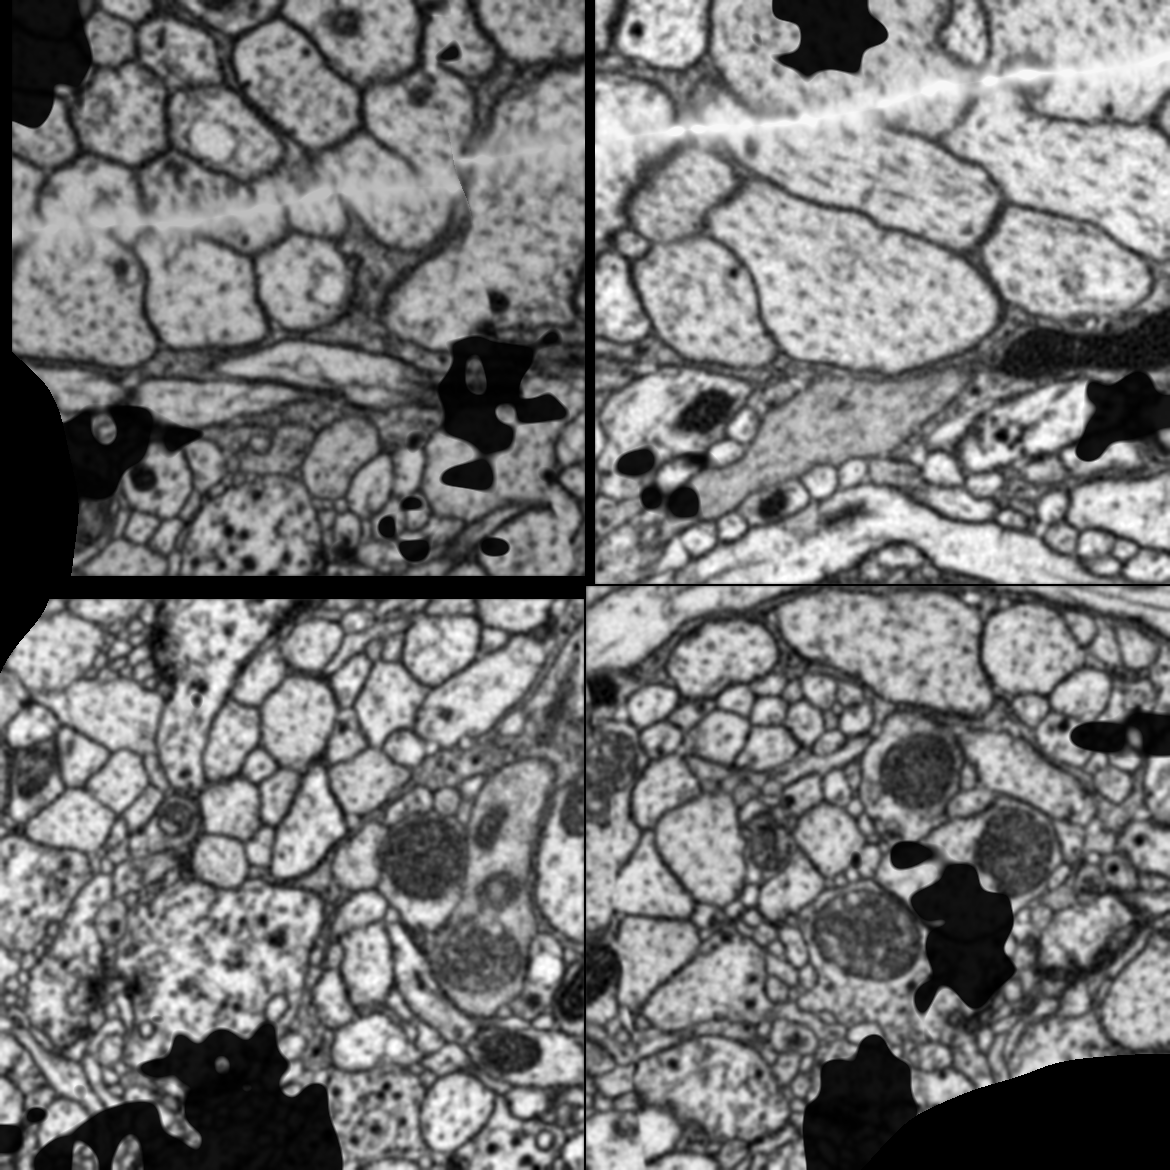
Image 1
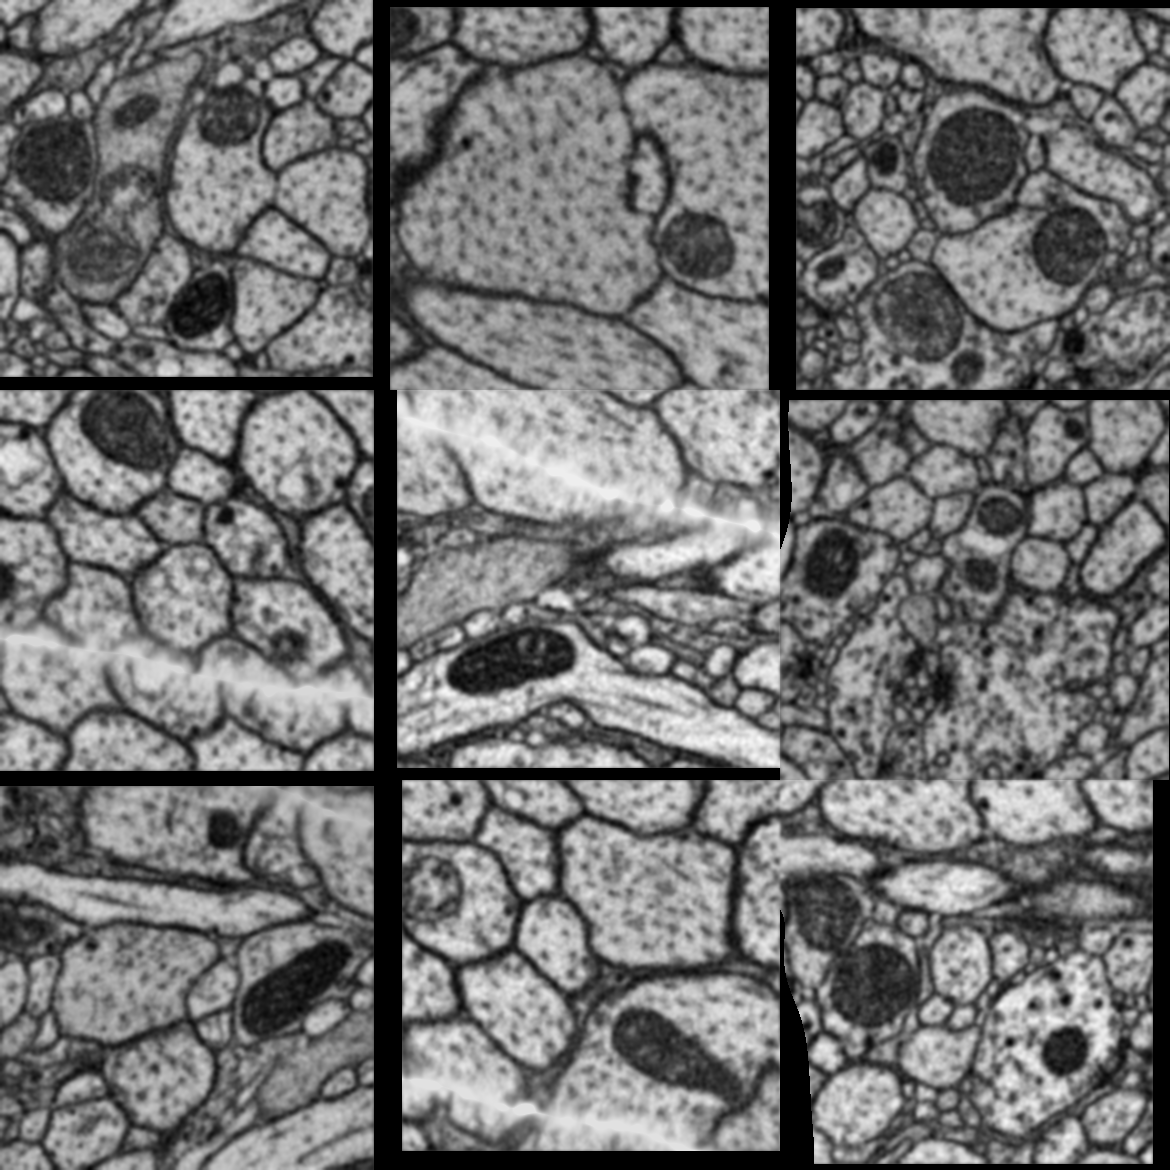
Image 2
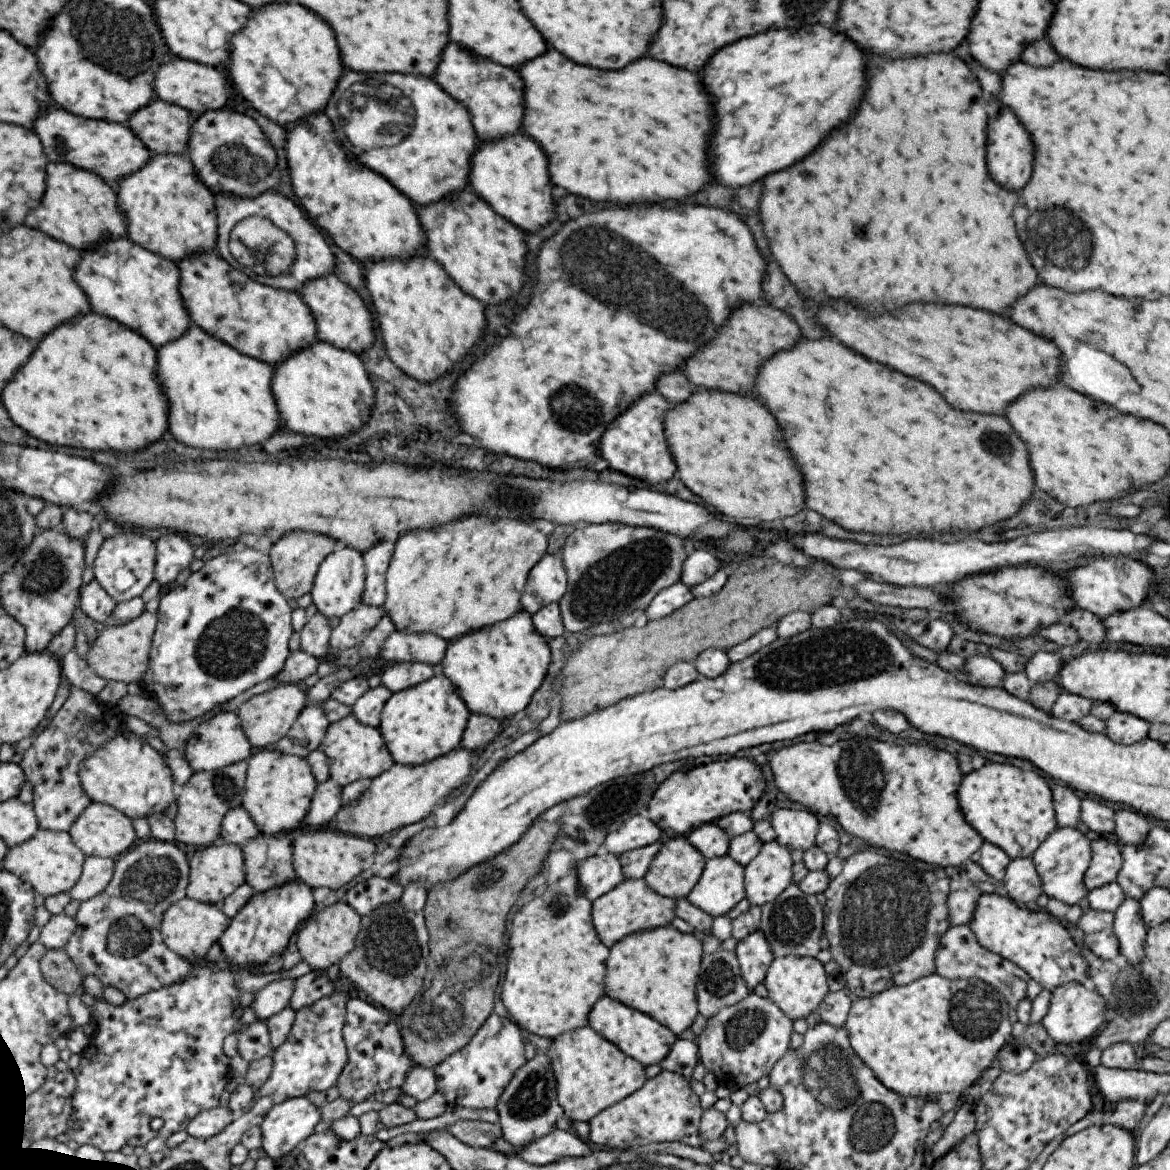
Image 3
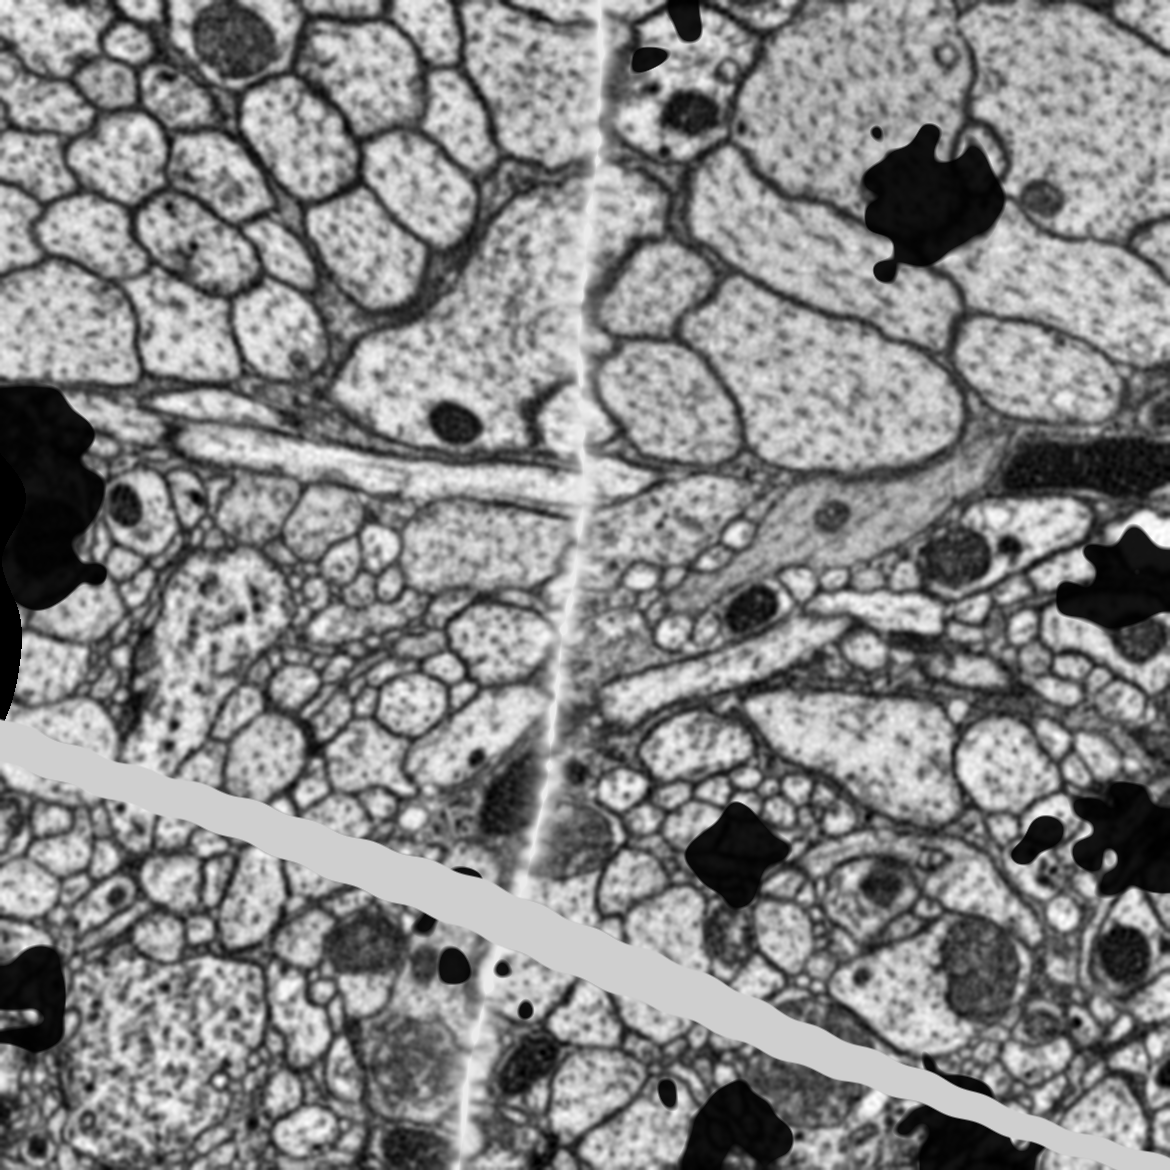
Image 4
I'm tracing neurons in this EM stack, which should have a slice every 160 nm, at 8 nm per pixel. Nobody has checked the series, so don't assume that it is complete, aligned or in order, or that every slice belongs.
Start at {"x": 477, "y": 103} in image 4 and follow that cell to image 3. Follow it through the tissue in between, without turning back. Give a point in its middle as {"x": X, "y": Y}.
{"x": 512, "y": 176}

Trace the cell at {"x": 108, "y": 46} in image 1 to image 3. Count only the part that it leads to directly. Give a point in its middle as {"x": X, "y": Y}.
{"x": 167, "y": 129}

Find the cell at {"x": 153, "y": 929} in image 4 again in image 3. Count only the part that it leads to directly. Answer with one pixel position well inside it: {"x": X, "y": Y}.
{"x": 191, "y": 928}

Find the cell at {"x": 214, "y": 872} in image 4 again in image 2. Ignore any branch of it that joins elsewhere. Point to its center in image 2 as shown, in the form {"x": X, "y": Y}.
{"x": 1105, "y": 499}

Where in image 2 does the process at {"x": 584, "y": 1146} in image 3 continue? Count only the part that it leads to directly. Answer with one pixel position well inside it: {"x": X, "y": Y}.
{"x": 159, "y": 362}

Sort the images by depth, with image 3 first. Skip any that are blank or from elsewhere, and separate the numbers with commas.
3, 2, 1, 4

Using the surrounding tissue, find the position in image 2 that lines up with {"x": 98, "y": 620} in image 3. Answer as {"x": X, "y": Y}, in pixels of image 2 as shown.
{"x": 932, "y": 1031}

